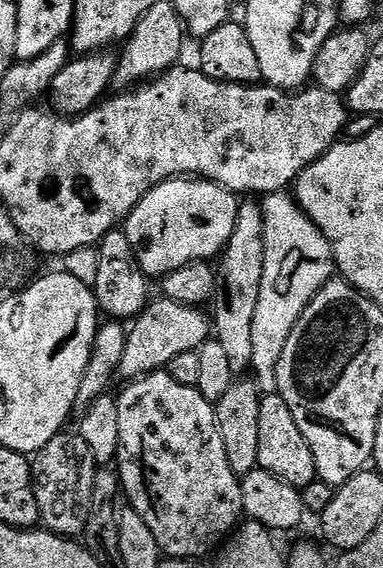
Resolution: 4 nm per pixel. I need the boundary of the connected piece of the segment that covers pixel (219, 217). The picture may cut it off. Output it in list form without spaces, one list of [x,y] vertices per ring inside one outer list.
[[[197,176],[169,178],[167,182],[149,190],[140,200],[140,204],[136,204],[134,211],[126,217],[124,229],[128,244],[132,244],[132,252],[142,271],[151,279],[161,279],[176,272],[176,268],[184,268],[184,264],[217,259],[229,244],[233,229],[236,228],[239,205],[239,199],[235,195],[214,182]]]

